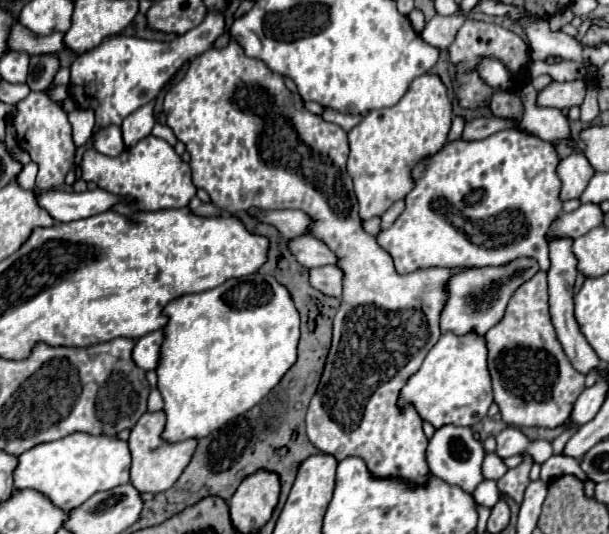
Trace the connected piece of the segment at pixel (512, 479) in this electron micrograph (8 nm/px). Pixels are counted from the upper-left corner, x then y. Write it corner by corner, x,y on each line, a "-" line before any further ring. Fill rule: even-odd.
525,455
525,459
523,459
521,465
517,465
515,469
509,469
509,471
497,481
499,491
511,499
523,499
525,489
527,489
527,485
531,483
531,479
529,479
529,469
531,469
531,465
533,465
533,459
531,459
529,455

